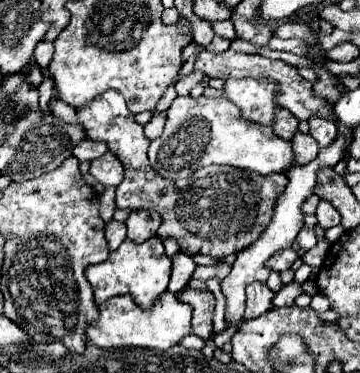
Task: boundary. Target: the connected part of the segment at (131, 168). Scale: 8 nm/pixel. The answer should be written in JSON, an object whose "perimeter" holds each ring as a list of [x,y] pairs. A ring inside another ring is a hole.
{"perimeter":[[[107,90],[95,102],[77,110],[79,122],[83,124],[91,140],[101,140],[107,144],[109,152],[115,154],[125,166],[125,178],[115,190],[115,204],[119,210],[153,210],[161,216],[161,226],[157,238],[177,240],[181,252],[195,256],[207,254],[215,258],[225,258],[237,254],[263,230],[263,222],[271,218],[271,206],[275,204],[275,194],[287,186],[283,174],[251,174],[233,166],[209,166],[201,168],[191,178],[177,182],[165,180],[149,166],[147,148],[149,138],[145,136],[145,126],[135,122],[135,116],[127,110],[125,98],[117,90]]]}

